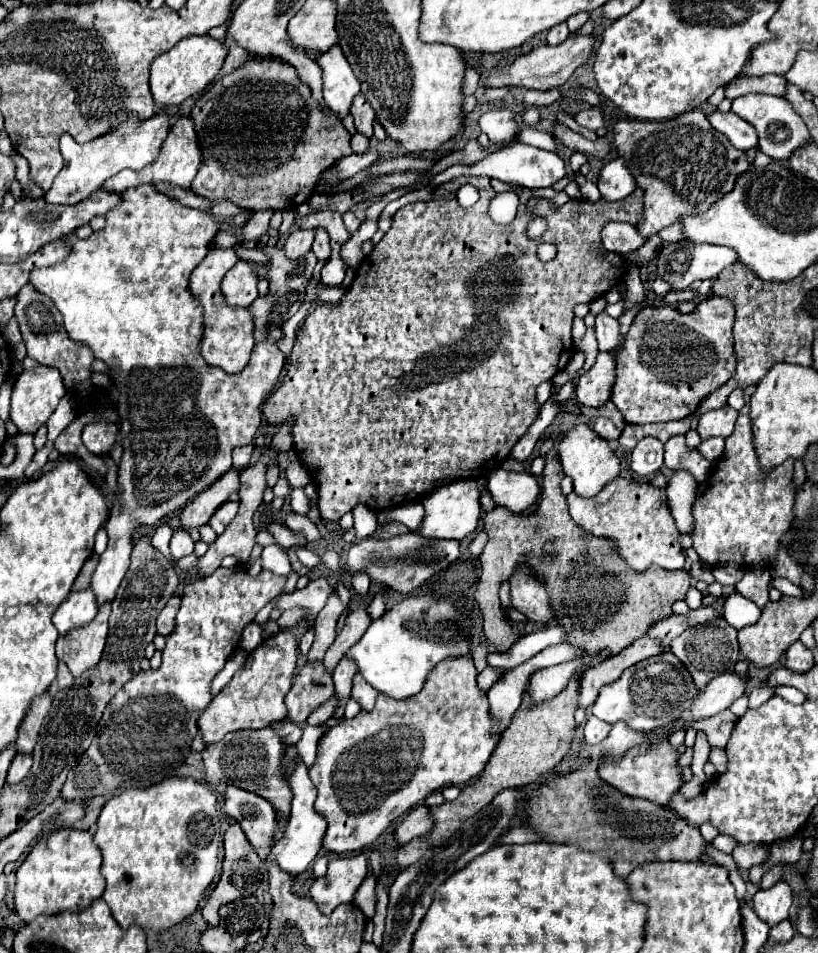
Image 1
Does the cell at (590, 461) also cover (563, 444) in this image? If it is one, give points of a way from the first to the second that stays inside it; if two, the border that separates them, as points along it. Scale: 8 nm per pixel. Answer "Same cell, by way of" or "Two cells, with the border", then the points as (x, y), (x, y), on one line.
Same cell, by way of (577, 450)

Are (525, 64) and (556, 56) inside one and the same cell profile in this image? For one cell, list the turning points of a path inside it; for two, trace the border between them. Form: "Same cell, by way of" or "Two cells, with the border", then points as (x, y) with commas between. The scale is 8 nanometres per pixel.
Same cell, by way of (543, 69)

